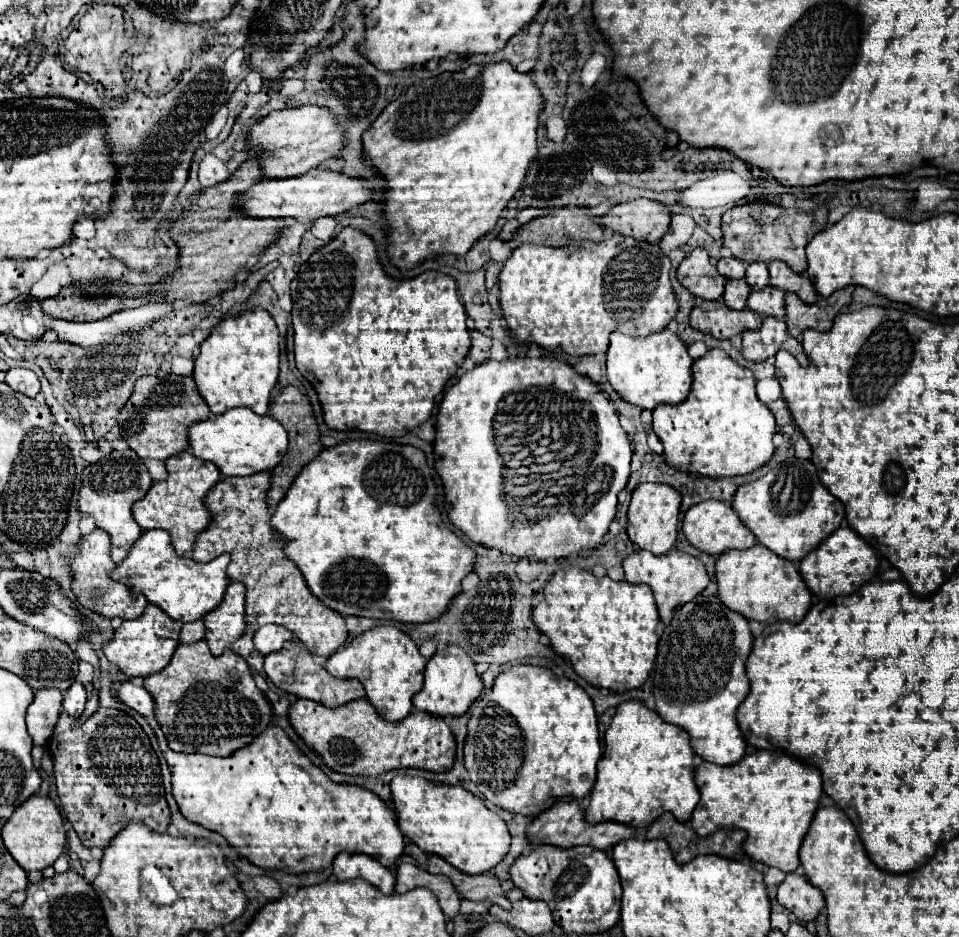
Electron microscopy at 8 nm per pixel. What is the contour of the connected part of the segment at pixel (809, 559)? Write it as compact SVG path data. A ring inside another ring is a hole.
M839 528L835 530L819 548L809 552L801 562L799 562L799 572L807 584L807 588L823 598L823 600L833 600L837 596L847 596L851 592L857 592L863 584L871 582L873 576L877 574L877 554L875 550L851 528Z

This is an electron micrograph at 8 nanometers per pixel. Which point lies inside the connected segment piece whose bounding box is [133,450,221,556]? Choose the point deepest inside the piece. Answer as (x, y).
(175, 505)

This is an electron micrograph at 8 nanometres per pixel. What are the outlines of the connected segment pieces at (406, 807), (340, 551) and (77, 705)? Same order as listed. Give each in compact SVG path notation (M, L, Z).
M397 774L391 780L391 796L401 832L425 854L437 854L445 858L463 874L487 874L509 852L511 836L507 824L477 796L461 786L431 784L419 776L411 778Z
M349 440L343 444L337 444L333 448L325 448L311 464L307 464L299 476L293 480L291 488L287 490L283 502L279 502L275 514L271 516L271 526L275 532L279 532L285 540L285 556L295 560L297 568L301 570L309 590L313 596L317 596L327 608L339 612L341 616L365 616L365 618L387 618L397 622L411 622L411 624L423 624L439 618L447 604L455 594L461 592L461 580L473 570L475 554L465 542L453 534L441 520L441 514L435 506L435 482L427 468L425 454L419 448L413 446L401 446L391 442L375 442L375 440Z
M73 682L73 686L63 694L63 710L73 718L81 716L85 702L87 702L87 692L81 682Z

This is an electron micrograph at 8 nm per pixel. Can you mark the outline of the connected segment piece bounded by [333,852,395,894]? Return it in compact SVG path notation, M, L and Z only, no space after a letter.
M337 854L333 862L333 874L337 876L337 880L363 878L375 888L379 888L383 894L391 894L395 886L395 876L391 874L391 870L365 854Z

